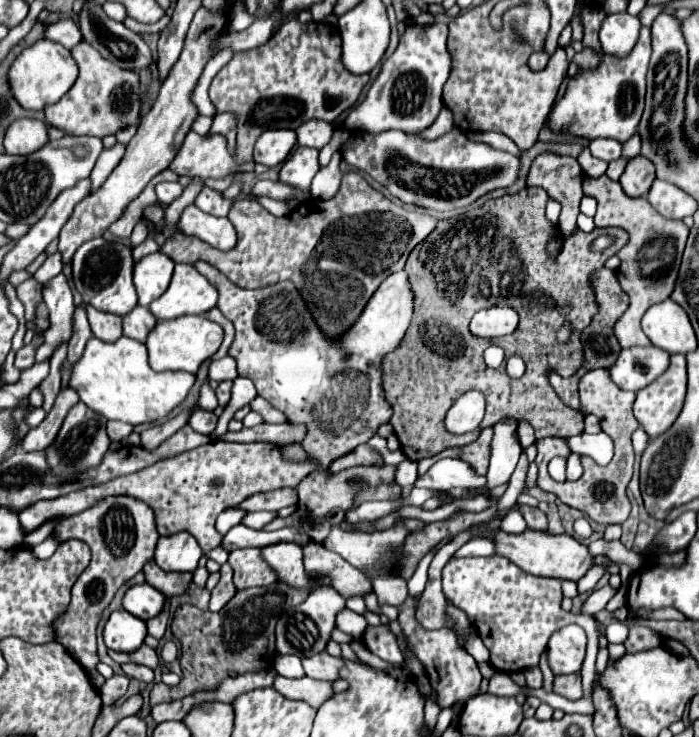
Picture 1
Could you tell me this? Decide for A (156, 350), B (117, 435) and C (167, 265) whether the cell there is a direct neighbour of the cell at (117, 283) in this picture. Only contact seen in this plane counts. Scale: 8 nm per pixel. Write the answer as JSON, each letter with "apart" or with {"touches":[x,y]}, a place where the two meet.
{"A":"apart","B":"apart","C":{"touches":[134,284]}}

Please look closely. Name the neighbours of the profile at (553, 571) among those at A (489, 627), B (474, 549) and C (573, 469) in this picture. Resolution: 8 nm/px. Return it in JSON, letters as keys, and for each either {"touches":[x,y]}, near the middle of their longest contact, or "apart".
{"A":{"touches":[526,571]},"B":{"touches":[493,546]},"C":"apart"}

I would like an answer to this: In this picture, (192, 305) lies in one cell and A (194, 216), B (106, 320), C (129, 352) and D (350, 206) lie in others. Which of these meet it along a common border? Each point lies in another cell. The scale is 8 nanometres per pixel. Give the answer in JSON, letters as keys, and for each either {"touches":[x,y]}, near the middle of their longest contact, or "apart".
{"A":"apart","B":"apart","C":"apart","D":{"touches":[184,262]}}

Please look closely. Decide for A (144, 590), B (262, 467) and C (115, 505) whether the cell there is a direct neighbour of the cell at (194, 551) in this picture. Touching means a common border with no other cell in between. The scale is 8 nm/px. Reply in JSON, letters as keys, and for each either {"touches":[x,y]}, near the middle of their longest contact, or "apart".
{"A":"apart","B":{"touches":[191,536]},"C":{"touches":[155,547]}}

